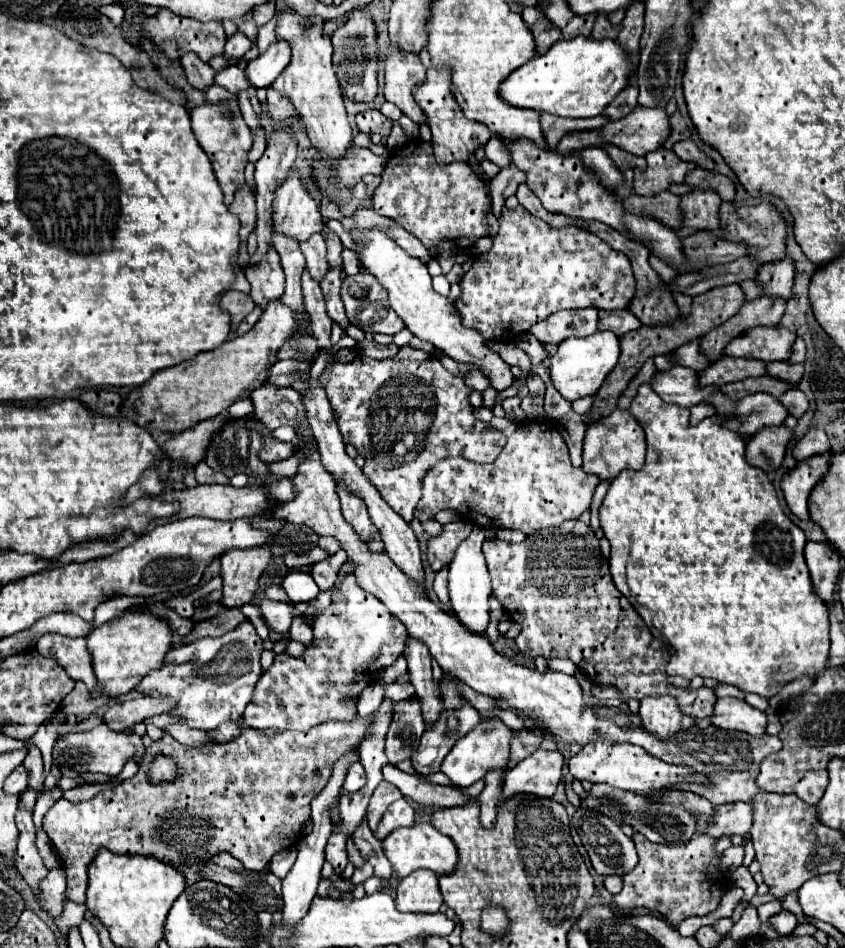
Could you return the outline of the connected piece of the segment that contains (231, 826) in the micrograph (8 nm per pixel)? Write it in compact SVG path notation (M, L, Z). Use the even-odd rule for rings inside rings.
M356 719L356 721L350 721L350 723L340 723L340 721L326 721L322 725L316 725L314 729L310 729L308 733L300 733L300 731L282 731L278 733L276 737L266 737L262 731L256 731L256 729L246 729L240 737L228 741L228 743L206 743L206 745L200 745L200 747L186 747L186 745L180 745L176 739L172 739L168 733L162 737L162 741L158 743L152 743L152 747L146 751L146 757L144 757L144 763L140 765L140 771L132 777L132 779L126 779L122 781L120 785L112 787L112 789L106 789L106 791L100 791L94 799L90 801L84 801L84 803L70 803L66 799L58 799L50 811L46 813L44 821L42 821L42 829L48 833L50 841L52 841L52 847L56 849L64 869L66 869L66 875L68 875L68 899L70 901L76 901L76 903L84 903L86 901L86 891L84 891L84 881L88 877L88 865L90 861L94 859L94 855L98 853L100 847L105 847L113 853L127 854L127 853L142 853L142 855L154 855L166 863L170 863L172 867L178 869L178 865L182 865L182 861L190 861L190 865L194 867L200 867L204 865L214 853L220 853L220 851L230 851L234 857L238 857L242 861L242 865L246 865L246 869L250 871L262 871L268 867L270 859L274 853L278 853L280 849L288 849L292 847L294 843L300 841L300 835L302 835L302 825L310 819L310 801L326 787L326 781L330 779L330 773L332 773L332 765L338 757L342 757L342 753L348 753L352 747L360 745L362 743L362 733L366 733L366 725L370 723L370 719ZM156 755L172 755L172 759L176 761L178 765L178 777L172 781L172 783L160 783L160 785L152 785L148 781L148 767L152 763L152 757Z

